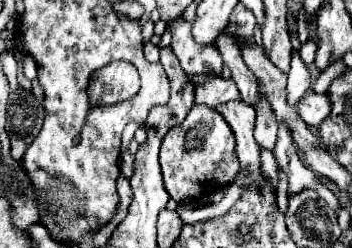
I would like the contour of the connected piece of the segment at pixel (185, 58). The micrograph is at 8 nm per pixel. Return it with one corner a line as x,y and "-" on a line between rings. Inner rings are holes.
175,19
169,25
173,25
171,49
177,55
183,71
193,73
193,75
217,73
217,77
219,77
221,69
223,69
223,59
221,59
217,47
215,45
205,45
205,47
197,45
191,37
191,23

